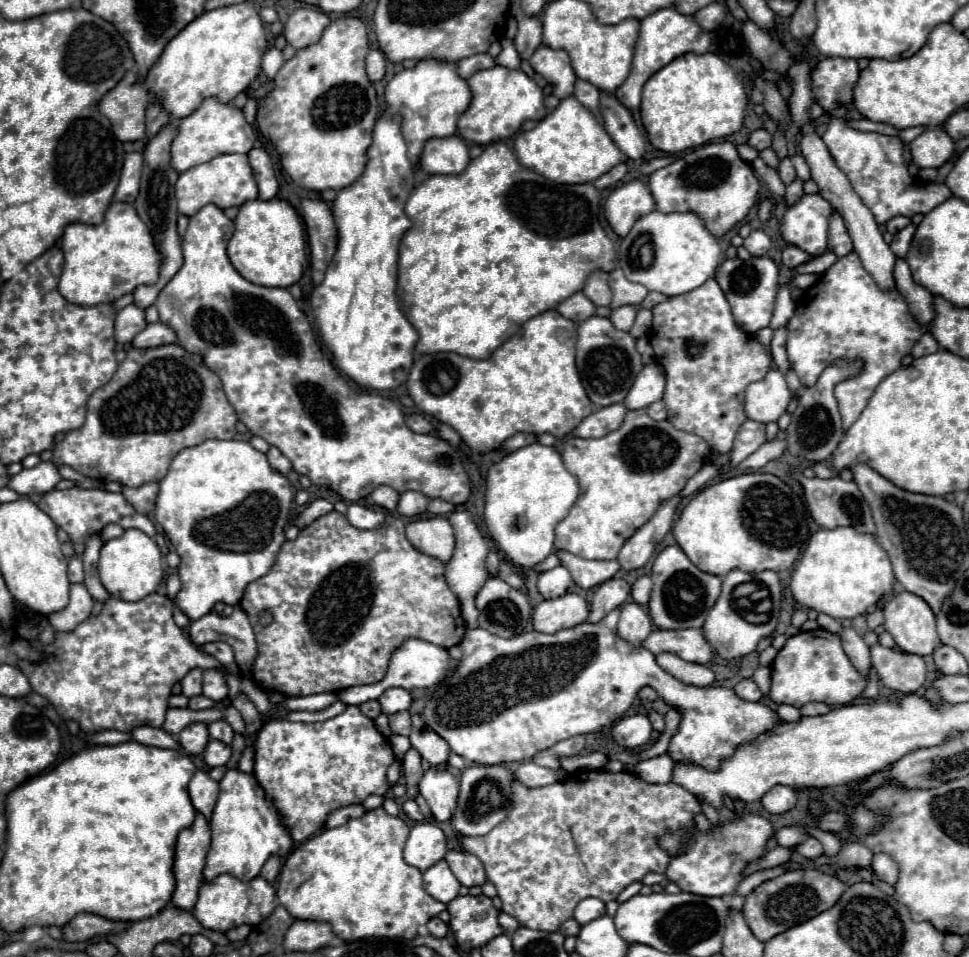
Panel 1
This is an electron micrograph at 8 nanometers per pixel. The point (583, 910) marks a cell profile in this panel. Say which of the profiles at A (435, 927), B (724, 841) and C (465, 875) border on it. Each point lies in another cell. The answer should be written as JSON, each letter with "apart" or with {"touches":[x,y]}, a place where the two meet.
{"A":"apart","B":"apart","C":"apart"}

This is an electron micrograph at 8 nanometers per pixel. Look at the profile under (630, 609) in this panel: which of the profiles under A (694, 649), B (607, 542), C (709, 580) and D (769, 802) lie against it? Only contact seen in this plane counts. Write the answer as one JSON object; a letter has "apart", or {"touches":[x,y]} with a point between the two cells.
{"A":{"touches":[647,637]},"B":"apart","C":{"touches":[650,617]},"D":"apart"}

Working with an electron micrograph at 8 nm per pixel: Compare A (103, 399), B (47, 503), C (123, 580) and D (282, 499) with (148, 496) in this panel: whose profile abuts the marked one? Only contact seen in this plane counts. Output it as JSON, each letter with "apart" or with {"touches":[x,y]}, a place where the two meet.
{"A":{"touches":[140,485]},"B":{"touches":[132,506]},"C":"apart","D":{"touches":[155,499]}}

